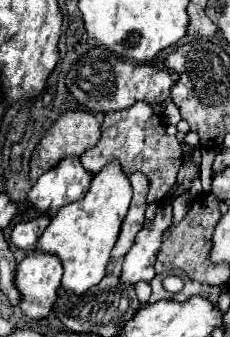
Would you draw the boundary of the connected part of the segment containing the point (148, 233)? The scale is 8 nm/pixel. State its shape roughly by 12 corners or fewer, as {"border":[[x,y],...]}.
{"border":[[172,205],[156,209],[126,253],[122,283],[136,285],[156,275],[160,237],[172,223]]}

